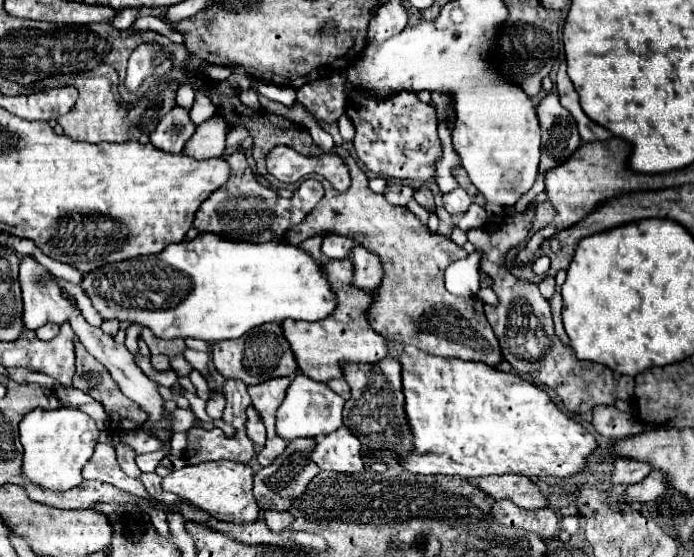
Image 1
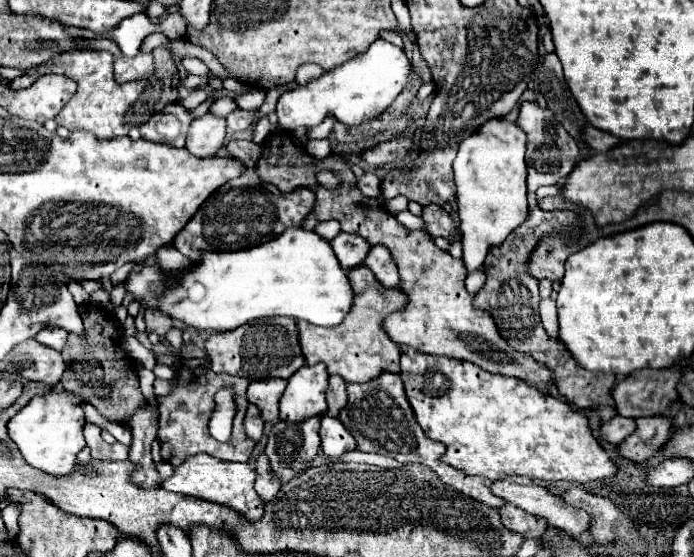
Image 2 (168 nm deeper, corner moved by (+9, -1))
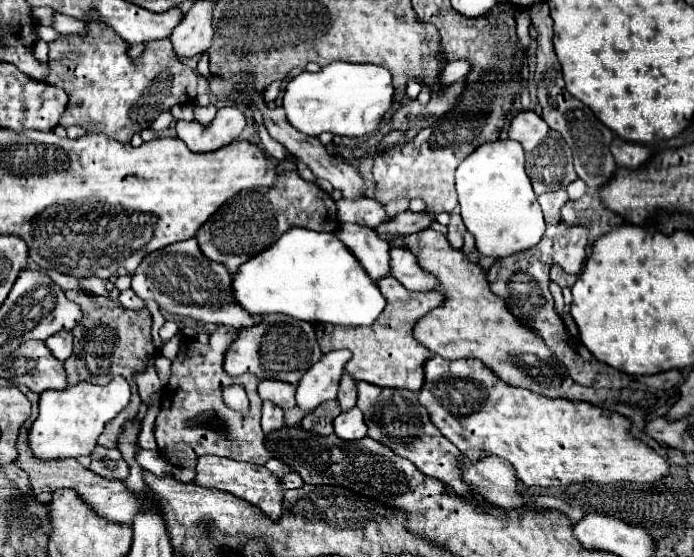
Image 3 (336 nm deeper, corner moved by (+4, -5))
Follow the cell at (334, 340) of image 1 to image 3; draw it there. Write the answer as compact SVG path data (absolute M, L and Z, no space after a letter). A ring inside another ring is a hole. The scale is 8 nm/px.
M391 275L379 281L379 289L383 289L387 307L377 317L377 321L369 327L327 327L323 337L319 339L321 351L329 353L333 349L349 349L353 353L353 359L347 363L345 371L355 381L367 381L379 387L419 391L419 387L423 387L423 363L433 353L419 341L415 341L413 325L423 319L431 309L439 307L445 301L445 295L441 291L411 293L403 289L401 283Z

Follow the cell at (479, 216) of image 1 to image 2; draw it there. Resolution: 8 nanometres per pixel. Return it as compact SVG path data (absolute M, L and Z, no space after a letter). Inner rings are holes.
M409 211L395 214L396 219L406 228L411 230L425 230L426 223L421 217L414 216Z

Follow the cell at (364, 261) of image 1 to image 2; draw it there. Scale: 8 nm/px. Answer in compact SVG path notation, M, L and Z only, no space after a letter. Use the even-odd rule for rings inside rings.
M376 245L370 247L370 255L366 255L364 265L374 273L374 277L378 279L378 283L382 283L384 287L396 287L400 277L398 277L398 269L390 257L390 251L386 251L386 247Z

